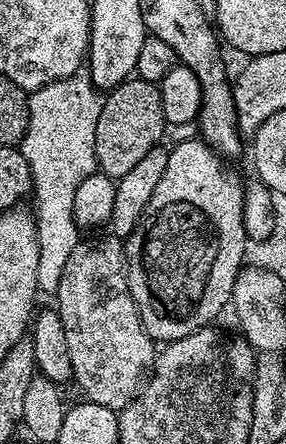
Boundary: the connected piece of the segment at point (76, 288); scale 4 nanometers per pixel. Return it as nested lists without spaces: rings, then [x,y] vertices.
[[[107,235],[108,237],[92,237],[82,239],[74,247],[74,251],[70,251],[70,259],[66,262],[66,269],[62,273],[60,286],[58,286],[54,294],[55,308],[61,317],[63,330],[66,331],[67,346],[70,347],[70,358],[73,363],[72,381],[74,385],[84,392],[83,396],[89,401],[96,404],[102,404],[115,411],[125,409],[131,401],[134,400],[137,393],[142,388],[142,382],[145,380],[146,374],[151,370],[154,364],[154,342],[152,337],[144,329],[142,319],[138,315],[138,307],[134,303],[134,299],[130,295],[130,287],[128,286],[128,273],[124,269],[124,241],[115,235]]]

